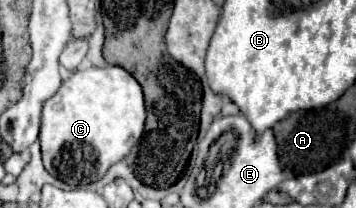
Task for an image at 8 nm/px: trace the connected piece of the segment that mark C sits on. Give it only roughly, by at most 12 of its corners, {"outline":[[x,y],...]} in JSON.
{"outline":[[111,64],[43,104],[45,170],[97,182],[141,142],[143,90]]}

